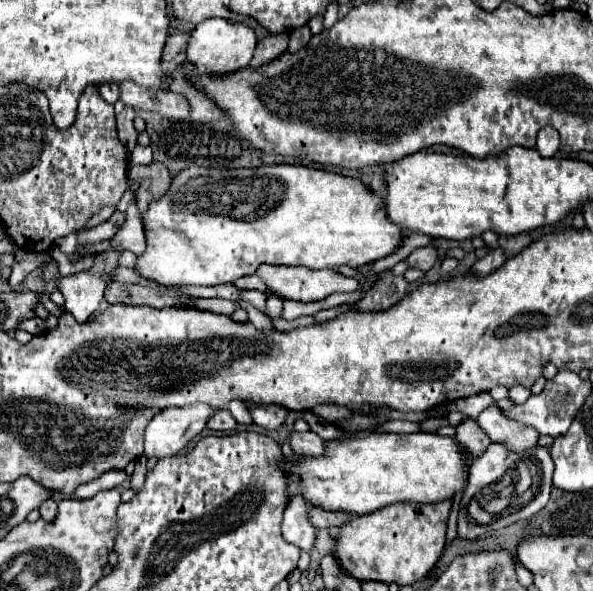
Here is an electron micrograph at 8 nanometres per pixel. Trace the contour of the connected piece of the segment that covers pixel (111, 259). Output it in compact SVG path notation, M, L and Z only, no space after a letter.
M111 248L111 250L105 250L105 252L79 254L79 256L73 260L73 264L79 262L79 260L83 260L83 258L91 258L91 260L93 260L93 266L87 268L87 270L81 270L81 272L67 274L67 276L63 276L63 274L59 272L59 262L57 262L57 260L49 260L49 262L43 264L43 280L45 280L45 282L55 282L57 288L61 290L61 294L65 296L65 310L71 312L77 322L85 322L85 320L91 318L91 316L97 312L97 308L103 304L107 284L115 282L115 280L111 278L111 272L119 266L117 260L121 258L121 254L123 254L121 248Z

